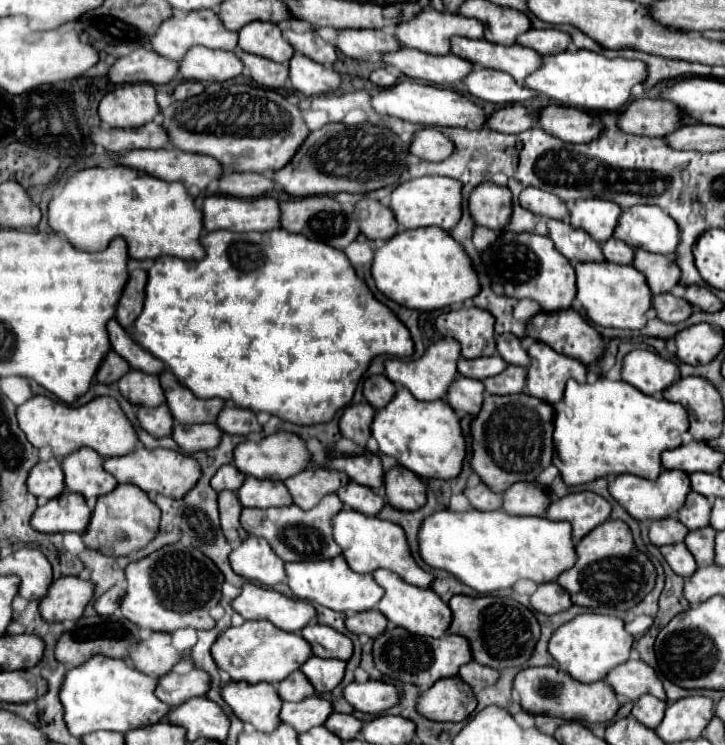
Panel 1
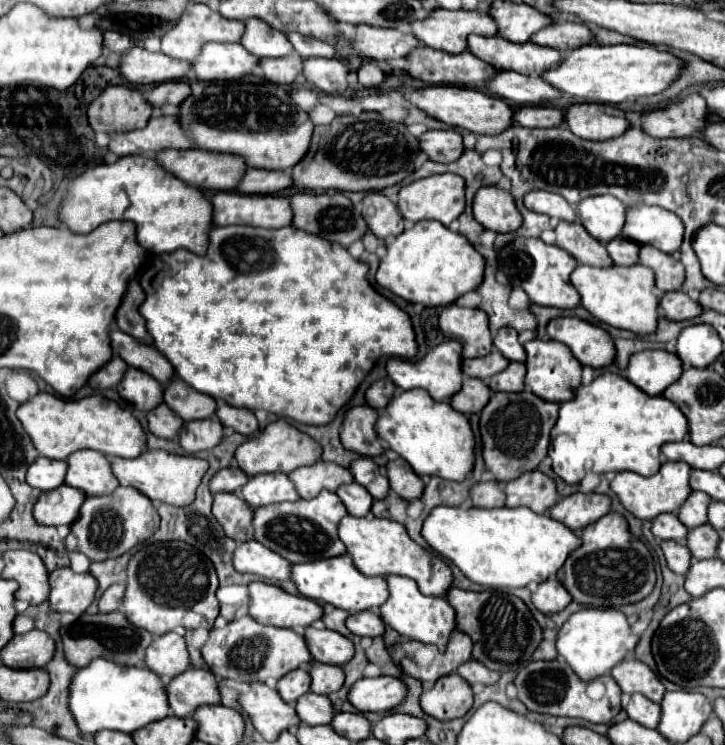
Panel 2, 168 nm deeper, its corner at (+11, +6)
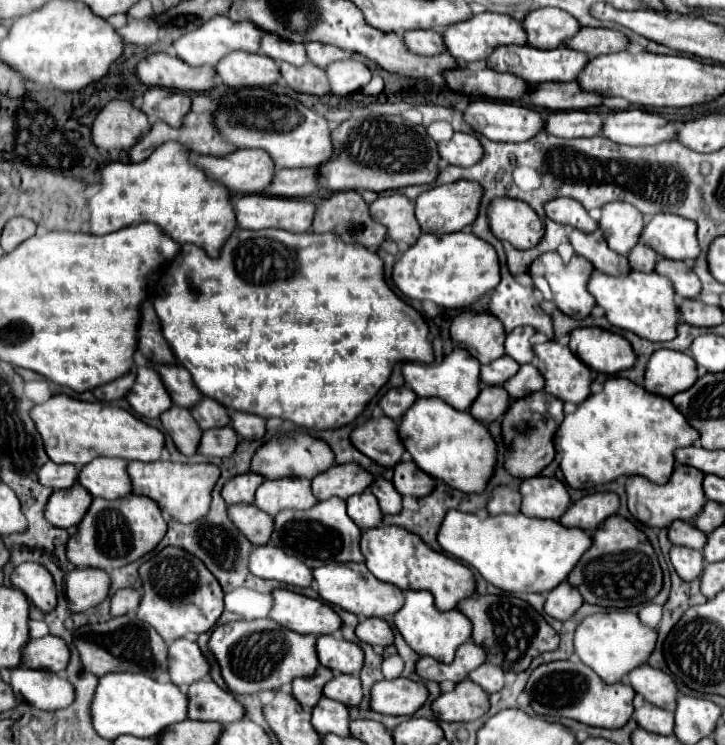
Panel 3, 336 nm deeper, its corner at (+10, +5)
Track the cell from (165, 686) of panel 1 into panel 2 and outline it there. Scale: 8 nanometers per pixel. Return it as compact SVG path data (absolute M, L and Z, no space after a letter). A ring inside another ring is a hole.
M188 668L184 674L176 676L166 684L170 714L178 718L186 718L196 712L200 706L220 704L220 690L216 676L210 670Z

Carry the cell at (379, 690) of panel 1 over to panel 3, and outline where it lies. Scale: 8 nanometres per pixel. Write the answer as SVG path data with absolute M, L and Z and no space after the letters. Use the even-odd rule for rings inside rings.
M397 677L397 679L383 679L377 685L373 685L371 689L371 709L383 715L413 715L427 699L427 689L421 683L415 683L411 679L405 677Z

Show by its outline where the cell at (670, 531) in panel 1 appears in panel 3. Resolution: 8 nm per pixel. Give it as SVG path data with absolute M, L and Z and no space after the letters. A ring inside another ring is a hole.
M673 521L669 525L669 541L673 545L683 545L683 547L691 547L691 549L703 549L707 535L701 533L693 523L689 521Z

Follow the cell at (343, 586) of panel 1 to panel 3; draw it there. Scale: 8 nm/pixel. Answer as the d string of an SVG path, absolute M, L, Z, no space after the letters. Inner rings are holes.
M335 563L335 565L323 565L319 569L313 569L313 581L317 587L319 597L325 603L337 605L349 613L363 615L363 617L389 617L395 611L401 609L405 595L399 587L393 587L391 583L383 583L375 579L365 563Z

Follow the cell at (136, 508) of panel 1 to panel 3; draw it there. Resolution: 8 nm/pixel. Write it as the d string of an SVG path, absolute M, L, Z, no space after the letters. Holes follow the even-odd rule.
M129 493L129 495L125 495L121 499L113 499L113 501L93 499L89 511L85 513L83 521L77 527L77 533L71 535L69 541L67 541L67 559L77 567L97 567L97 569L123 567L123 565L129 565L129 563L137 561L145 553L149 553L163 539L165 531L167 531L167 523L161 515L161 509L149 497Z

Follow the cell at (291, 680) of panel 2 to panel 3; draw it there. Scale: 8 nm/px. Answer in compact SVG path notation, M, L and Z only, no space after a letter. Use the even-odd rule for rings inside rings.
M319 667L311 677L295 679L291 683L291 693L303 707L315 707L315 703L321 699L321 689L329 679L333 679L333 673L327 667Z

